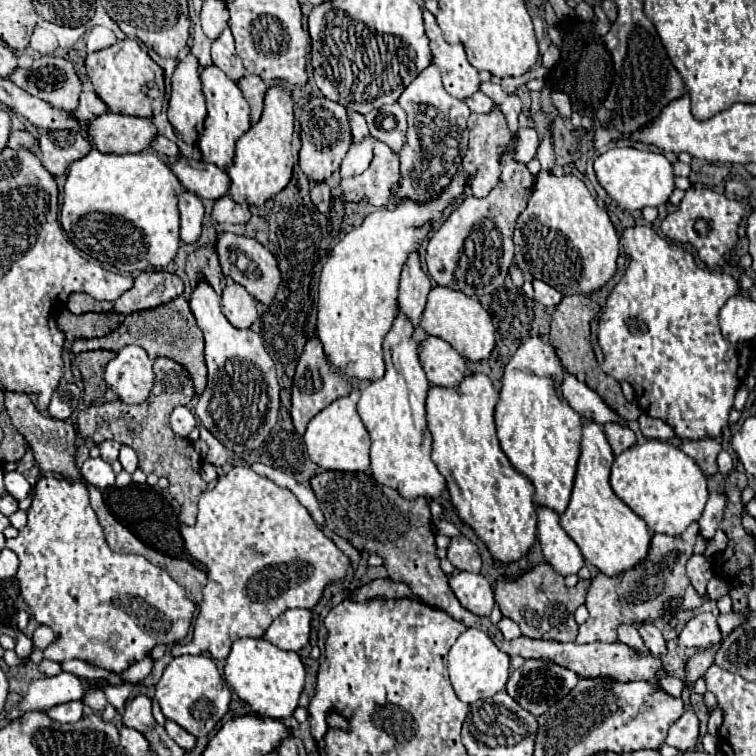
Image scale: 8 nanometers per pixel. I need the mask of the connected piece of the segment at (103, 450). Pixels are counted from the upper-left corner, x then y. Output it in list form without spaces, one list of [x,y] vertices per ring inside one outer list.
[[[104,441],[98,445],[100,447],[100,457],[108,463],[116,461],[118,459],[118,451],[120,451],[120,445],[116,441]]]

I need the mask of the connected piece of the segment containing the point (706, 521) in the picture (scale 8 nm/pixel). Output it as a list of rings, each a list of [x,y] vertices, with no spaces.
[[[712,491],[710,499],[706,503],[704,515],[698,519],[702,537],[706,537],[706,539],[714,537],[714,533],[718,531],[718,525],[722,521],[724,509],[726,509],[726,493],[724,491]]]

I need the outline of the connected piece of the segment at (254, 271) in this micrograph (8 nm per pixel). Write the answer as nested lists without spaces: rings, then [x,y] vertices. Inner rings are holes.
[[[222,231],[222,233],[218,233],[218,239],[216,239],[216,253],[218,253],[224,275],[228,275],[236,283],[244,285],[244,289],[252,297],[256,297],[260,303],[270,303],[274,299],[274,293],[280,285],[280,271],[278,271],[278,263],[274,259],[274,255],[264,245],[260,245],[252,237]]]

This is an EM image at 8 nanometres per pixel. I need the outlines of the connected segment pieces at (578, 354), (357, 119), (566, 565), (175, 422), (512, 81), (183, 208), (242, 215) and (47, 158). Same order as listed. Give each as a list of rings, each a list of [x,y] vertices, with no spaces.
[[[586,295],[564,297],[552,315],[552,331],[550,331],[550,343],[554,345],[564,369],[568,373],[574,373],[578,381],[588,383],[592,389],[598,379],[598,363],[596,363],[592,343],[590,343],[590,323],[598,311],[600,311],[598,303]]]
[[[350,111],[350,121],[352,121],[352,141],[358,143],[368,135],[368,125],[360,113]]]
[[[538,507],[538,541],[546,561],[560,573],[578,573],[584,567],[584,557],[578,545],[560,525],[560,515],[548,507]]]
[[[176,407],[170,417],[170,427],[176,435],[188,437],[190,431],[196,427],[196,419],[188,407]]]
[[[528,73],[528,75],[524,75],[524,77],[506,77],[506,79],[502,79],[502,87],[504,87],[504,91],[506,93],[516,93],[516,89],[518,89],[518,85],[522,85],[522,83],[526,83],[526,81],[530,81],[534,77],[534,73]]]
[[[184,191],[178,197],[178,207],[180,207],[180,239],[184,243],[196,243],[200,233],[202,233],[202,217],[204,217],[204,207],[198,195]]]
[[[226,195],[214,203],[212,217],[222,225],[226,225],[226,223],[242,223],[244,225],[250,219],[250,209],[248,209],[248,205],[240,205],[230,195]]]
[[[72,129],[46,131],[40,137],[42,165],[54,177],[64,175],[66,169],[74,161],[86,157],[86,153],[90,153],[90,149],[92,149],[90,141],[80,131],[72,131]]]

